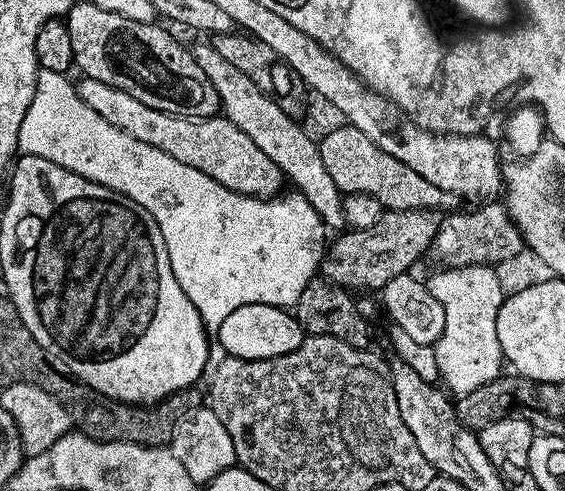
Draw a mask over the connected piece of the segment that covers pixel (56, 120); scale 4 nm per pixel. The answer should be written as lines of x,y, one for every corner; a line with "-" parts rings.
41,69
38,72
37,86
35,87
35,95
31,99
31,107
27,107
27,115
23,115
23,127
19,127
18,150
24,155
39,155
43,159
51,159
67,171
83,175
103,187
111,187
115,191
127,195
127,199
135,199
135,203
139,203
139,207
146,209
151,215
151,219
155,219
159,231
163,231
163,243
167,243
167,259
171,259
171,271
175,271
175,279
179,279
179,287
183,287
187,299
191,299
191,303
195,303
195,307
205,324
206,333
216,334
217,328
223,323
223,319
227,319
227,315
231,315
231,311
235,311
244,305
296,306
299,295
303,295
303,287
307,287
307,283
314,280
327,248
327,236
325,237
327,226
321,220
320,215
313,210
311,203
307,203
305,196
296,191
288,191
289,193
282,192
280,195
268,199
245,197
242,193
236,193
219,183
215,183
215,179
211,179
211,175
203,175
203,171
195,171
195,167
174,163
171,155
163,155
156,151
143,151
139,139
131,139
131,135
127,135
119,127
111,127
111,123
107,123
107,119
95,115
95,111
91,111
87,107
87,103
83,103
83,99
79,99
76,84
72,80
69,82
69,79
66,74
56,73
55,71

